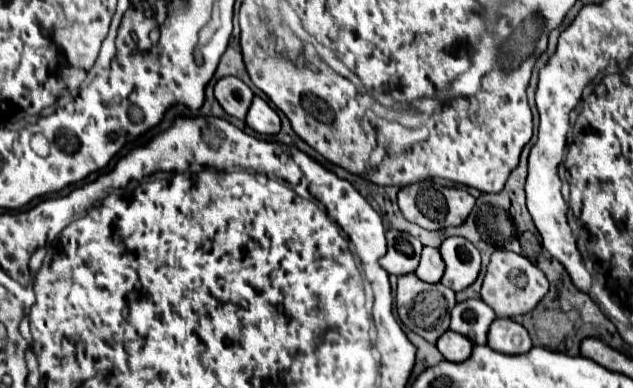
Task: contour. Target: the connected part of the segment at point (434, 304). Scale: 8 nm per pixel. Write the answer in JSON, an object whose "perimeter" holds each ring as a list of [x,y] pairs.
{"perimeter":[[[405,274],[405,276],[399,276],[399,286],[397,286],[397,312],[399,312],[399,318],[401,322],[413,330],[415,334],[423,336],[427,342],[435,344],[437,338],[441,334],[445,334],[449,330],[449,316],[451,316],[451,310],[453,306],[457,304],[455,302],[455,292],[449,290],[447,286],[443,284],[427,284],[427,282],[421,282],[415,274]]]}

